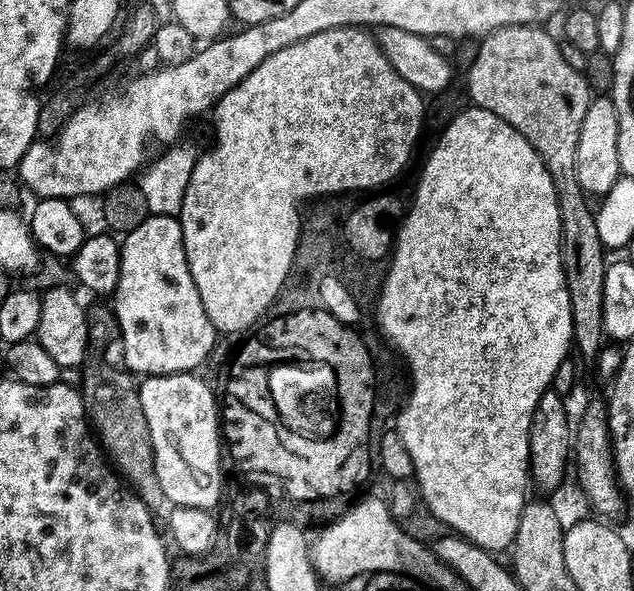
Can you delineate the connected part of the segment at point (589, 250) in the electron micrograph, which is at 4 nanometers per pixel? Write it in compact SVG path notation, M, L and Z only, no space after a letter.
M539 24L497 26L482 39L479 51L467 74L467 94L481 110L493 112L509 124L541 156L555 185L561 224L563 271L571 293L571 315L578 337L595 338L601 334L603 289L609 265L603 259L605 247L597 232L596 211L591 208L577 176L578 140L583 121L591 107L593 91L580 71L569 68L563 47Z

